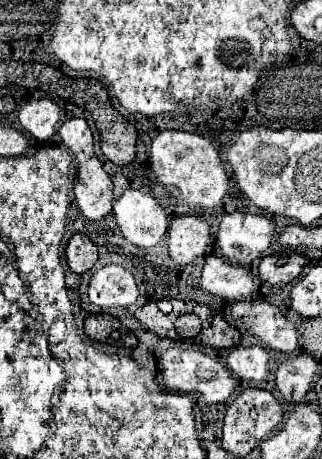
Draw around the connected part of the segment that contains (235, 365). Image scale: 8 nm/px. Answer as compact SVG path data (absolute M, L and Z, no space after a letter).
M238 346L228 352L226 366L242 380L262 382L268 376L268 352L262 346Z

